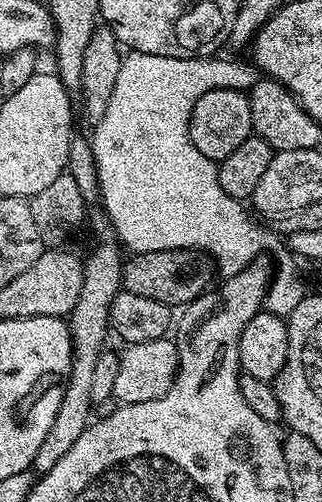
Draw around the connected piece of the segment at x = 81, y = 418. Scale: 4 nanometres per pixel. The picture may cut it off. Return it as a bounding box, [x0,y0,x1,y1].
[31,239,124,475]

